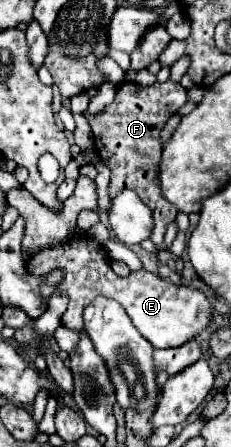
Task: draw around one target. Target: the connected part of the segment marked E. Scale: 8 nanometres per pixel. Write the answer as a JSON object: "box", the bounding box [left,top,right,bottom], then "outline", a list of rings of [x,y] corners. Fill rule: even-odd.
{"box":[27,235,213,349],"outline":[[[89,235],[85,239],[69,239],[63,245],[49,247],[33,255],[27,263],[27,271],[35,277],[49,275],[51,271],[61,271],[63,281],[57,283],[53,289],[41,289],[41,293],[49,299],[55,291],[67,291],[69,293],[69,309],[63,315],[63,325],[67,329],[79,331],[83,327],[83,309],[97,297],[105,295],[111,299],[117,299],[127,315],[131,317],[137,331],[155,347],[155,349],[171,349],[181,347],[187,341],[193,341],[197,335],[201,335],[209,321],[213,319],[213,307],[207,301],[205,293],[187,285],[177,285],[167,279],[161,279],[155,273],[149,273],[145,269],[139,269],[137,275],[119,277],[109,267],[109,257],[103,251],[103,247],[93,241]]]}

